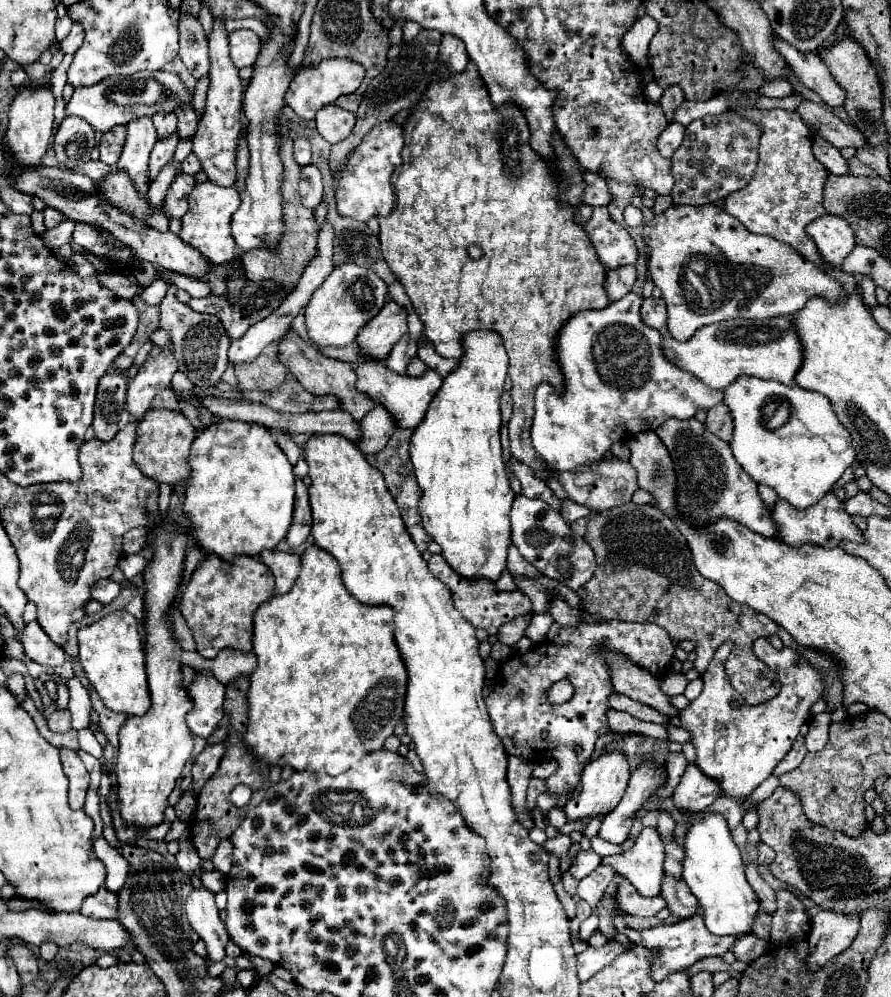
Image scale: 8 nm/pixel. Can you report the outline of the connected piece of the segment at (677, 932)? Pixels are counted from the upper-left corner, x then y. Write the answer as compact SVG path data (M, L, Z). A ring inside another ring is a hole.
M695 914L693 918L685 918L685 920L681 920L677 924L671 924L671 926L657 926L657 928L651 928L651 930L627 928L623 924L623 918L617 916L615 918L615 928L617 928L617 932L629 936L629 940L633 940L635 944L641 944L641 946L647 946L651 950L657 950L655 970L653 970L655 980L667 978L667 974L671 974L673 970L691 968L693 962L697 962L697 960L701 960L705 956L721 956L739 940L737 936L715 936L715 934L711 934L707 930L705 918L701 914Z

